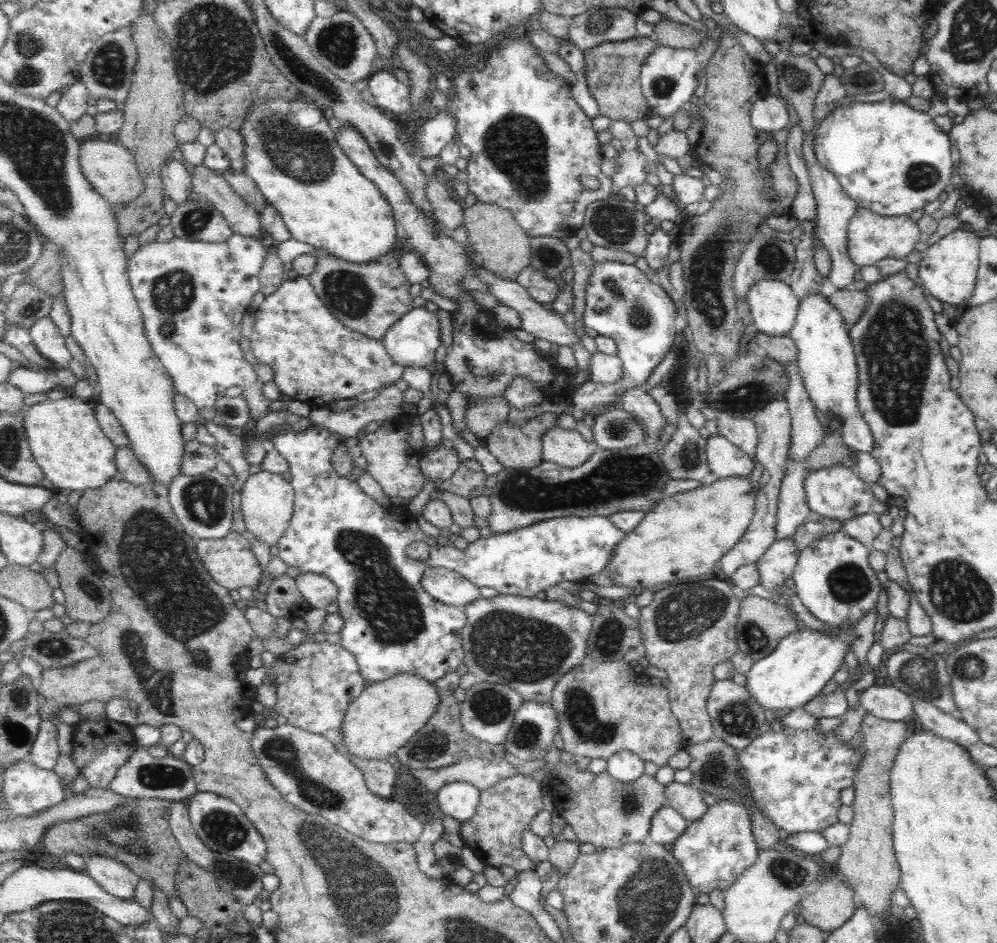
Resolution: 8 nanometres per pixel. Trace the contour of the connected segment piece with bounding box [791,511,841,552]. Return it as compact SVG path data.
M809 511L803 524L800 524L796 532L792 535L793 548L795 548L796 552L799 552L821 536L837 531L840 526L841 524L837 521Z

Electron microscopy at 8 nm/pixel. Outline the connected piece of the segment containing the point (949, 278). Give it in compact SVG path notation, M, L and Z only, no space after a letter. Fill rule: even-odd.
M960 226L951 233L945 234L937 242L929 245L917 263L918 277L921 286L935 300L950 306L962 305L967 307L973 287L975 286L976 270L979 264L980 233Z

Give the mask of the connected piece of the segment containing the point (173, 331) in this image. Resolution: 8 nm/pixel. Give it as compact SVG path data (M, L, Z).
M234 232L225 242L207 242L177 236L163 242L155 238L147 245L139 246L130 257L130 284L142 309L147 338L173 377L176 391L190 398L199 408L199 418L204 424L218 418L219 397L231 386L243 389L243 396L251 408L250 418L254 422L258 423L271 414L269 404L273 401L263 396L265 382L258 377L254 364L245 360L245 354L241 350L241 322L247 312L245 310L251 310L249 304L253 296L262 290L262 268L270 249L270 244Z

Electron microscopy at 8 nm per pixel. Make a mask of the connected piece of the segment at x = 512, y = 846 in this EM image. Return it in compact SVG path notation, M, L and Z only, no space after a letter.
M527 775L512 776L499 784L482 791L477 814L471 820L461 821L459 836L465 846L485 865L496 867L512 866L520 872L536 871L536 860L525 854L524 832L531 826L533 818L545 810L543 806L542 784Z

